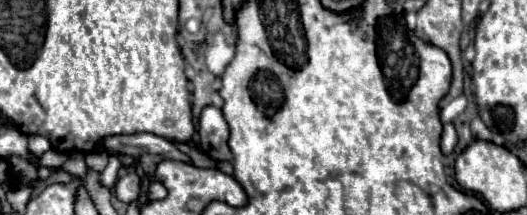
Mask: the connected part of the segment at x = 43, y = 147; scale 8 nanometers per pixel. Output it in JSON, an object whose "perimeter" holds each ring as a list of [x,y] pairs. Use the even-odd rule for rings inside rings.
{"perimeter":[[[30,135],[28,147],[30,147],[30,151],[32,151],[34,155],[42,155],[42,153],[48,151],[52,145],[50,145],[50,141],[48,141],[46,137],[42,137],[42,135]]]}

